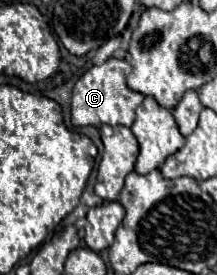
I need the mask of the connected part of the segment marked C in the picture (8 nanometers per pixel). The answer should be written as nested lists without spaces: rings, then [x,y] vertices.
[[[109,59],[103,65],[93,65],[87,69],[73,87],[71,99],[71,123],[73,127],[101,127],[101,125],[125,125],[131,127],[135,119],[135,109],[141,105],[143,95],[127,87],[125,79],[131,73],[131,65],[125,59]]]

